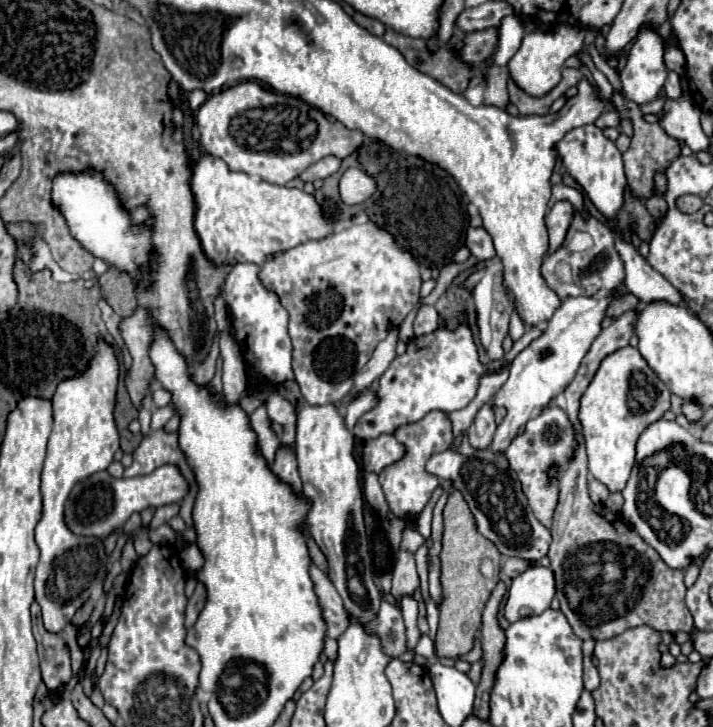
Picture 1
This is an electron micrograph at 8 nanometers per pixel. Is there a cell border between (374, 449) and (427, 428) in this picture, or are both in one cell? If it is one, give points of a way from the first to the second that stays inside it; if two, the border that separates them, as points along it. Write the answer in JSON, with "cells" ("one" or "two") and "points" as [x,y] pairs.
{"cells":"two","points":[[378,475],[387,466],[391,466],[391,464],[395,464],[395,462],[405,457],[405,445],[401,444],[393,434]]}

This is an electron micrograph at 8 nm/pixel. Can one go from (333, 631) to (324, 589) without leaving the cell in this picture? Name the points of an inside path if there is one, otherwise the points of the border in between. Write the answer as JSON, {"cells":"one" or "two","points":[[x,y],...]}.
{"cells":"one","points":[[338,631],[341,615],[335,608]]}

